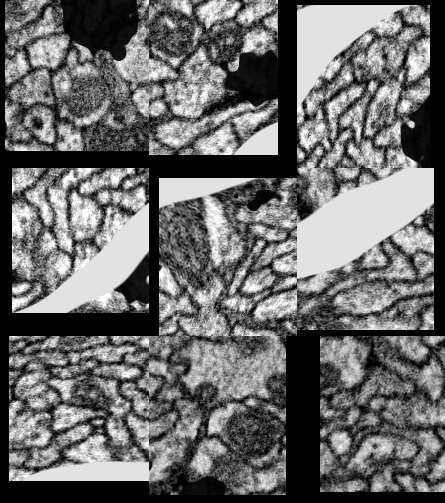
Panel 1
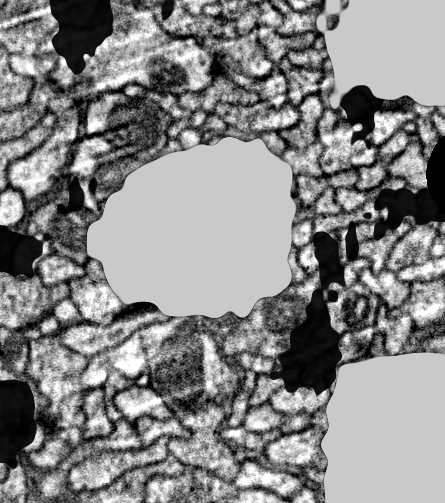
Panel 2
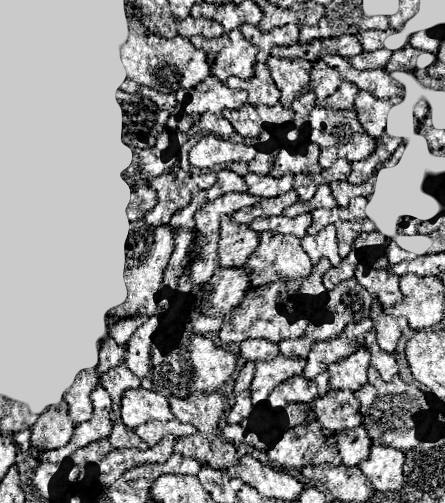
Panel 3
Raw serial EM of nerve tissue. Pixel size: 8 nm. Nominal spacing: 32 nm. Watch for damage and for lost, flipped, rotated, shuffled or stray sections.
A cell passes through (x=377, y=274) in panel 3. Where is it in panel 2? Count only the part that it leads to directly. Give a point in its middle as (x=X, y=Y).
(x=386, y=286)

